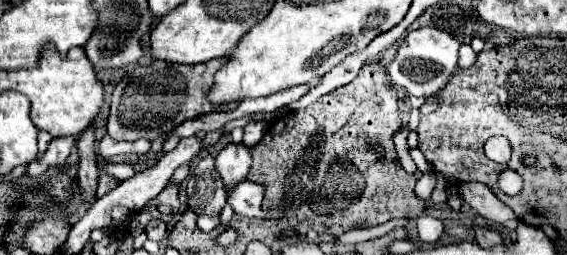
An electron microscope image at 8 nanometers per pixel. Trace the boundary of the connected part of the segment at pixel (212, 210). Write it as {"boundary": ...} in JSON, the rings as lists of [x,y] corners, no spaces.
{"boundary":[[[211,155],[203,157],[197,163],[189,181],[191,181],[191,183],[187,183],[187,205],[189,205],[189,209],[193,209],[195,215],[219,217],[221,209],[225,207],[227,193],[223,189],[223,181],[215,169]]]}

